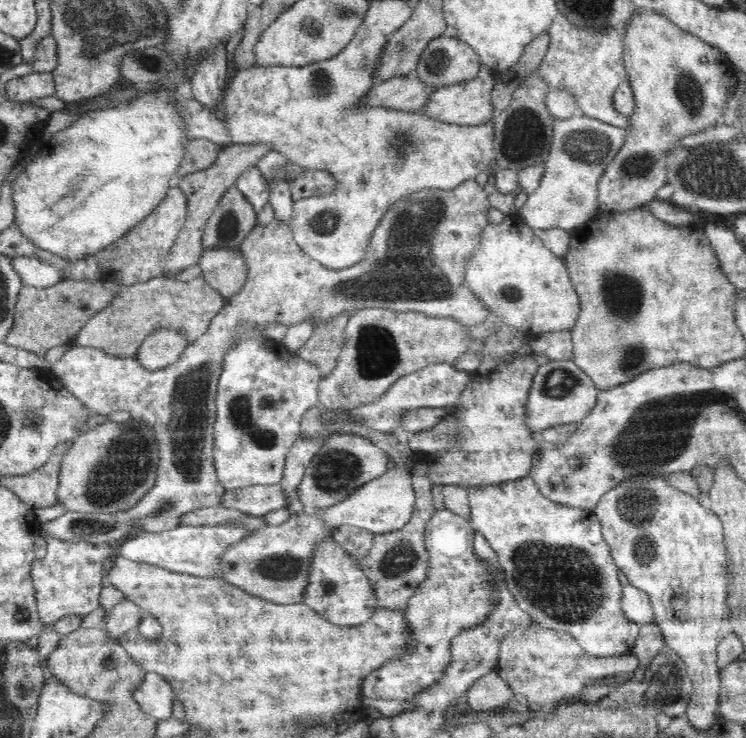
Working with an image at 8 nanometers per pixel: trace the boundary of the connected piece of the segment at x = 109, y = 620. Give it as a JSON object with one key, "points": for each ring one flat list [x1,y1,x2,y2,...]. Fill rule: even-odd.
{"points":[[125,598,105,611,103,628,108,633,108,637,119,640,129,631,136,630,143,617,141,608]]}

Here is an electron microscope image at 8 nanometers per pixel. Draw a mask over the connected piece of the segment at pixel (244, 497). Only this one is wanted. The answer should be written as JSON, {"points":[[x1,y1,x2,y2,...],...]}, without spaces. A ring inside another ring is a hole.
{"points":[[254,484,227,490,219,505,255,517,263,517,271,511,284,507,285,503,286,496,281,484]]}

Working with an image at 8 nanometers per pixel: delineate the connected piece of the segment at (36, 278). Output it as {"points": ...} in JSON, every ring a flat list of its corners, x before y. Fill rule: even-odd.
{"points":[[20,255,11,257,11,263,24,285,48,288,64,281,65,273,72,267,74,261,70,261,68,267,62,270,58,270,55,266,42,262,40,259]]}

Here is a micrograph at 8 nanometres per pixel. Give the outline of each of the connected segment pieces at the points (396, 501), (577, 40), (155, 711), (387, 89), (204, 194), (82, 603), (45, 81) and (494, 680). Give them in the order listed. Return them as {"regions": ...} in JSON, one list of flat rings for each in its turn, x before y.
{"regions":[[[393,468,363,484,358,490,350,492,350,496,346,496,342,502,328,508,314,508,309,512,324,519,324,523,331,527,348,525,379,535,404,528,412,516,415,502,410,475,405,470]],[[558,12,549,30,548,52,537,68,537,74,549,84,549,90,565,88,571,92,590,118,625,128,629,117,617,113,613,105,613,94,617,86,627,78,624,54,624,29,602,28,588,30,574,26,561,12]],[[150,671,146,673,142,687,134,694,134,699,148,716,160,721,172,717,176,694,162,676]],[[414,74,396,76,390,80,374,82,373,87,359,104,414,112,423,108,428,95,436,89,438,87,424,84]],[[234,144,220,152,218,159,206,170,194,172,179,180,178,187,182,188,187,199,188,209,185,223,180,229,178,238,173,244,168,256,164,276,174,279,174,276,186,268,199,264,202,256,203,232,219,201,226,192,236,185,238,178,250,168,257,167,257,163,265,158,273,147,270,144]],[[46,536,47,552,42,560,35,559,30,568,34,581,34,594,40,621,44,626,55,625,64,616,86,617,101,606,101,590,105,584,102,576,104,560,119,554,119,542,91,545,88,542,66,542,60,538]],[[34,72,8,81,5,89,9,100,30,101,52,96,55,80,51,72]],[[496,672,485,674,467,691,469,708,476,712,504,707,513,698,510,686]]]}

